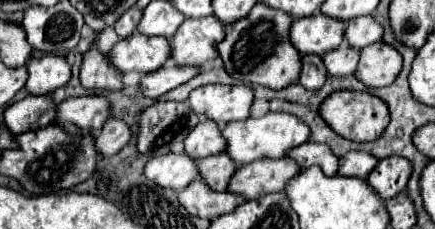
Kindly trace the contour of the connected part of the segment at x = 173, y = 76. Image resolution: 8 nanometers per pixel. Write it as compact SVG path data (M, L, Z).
M173 61L165 63L161 69L143 75L141 79L141 91L151 97L157 99L161 95L165 95L167 91L187 83L189 79L193 79L197 73L201 73L201 69L193 69L193 67L179 67L173 65Z

